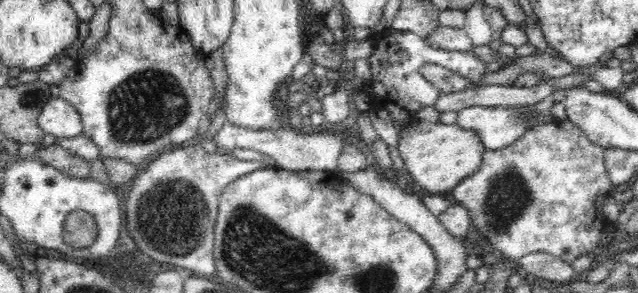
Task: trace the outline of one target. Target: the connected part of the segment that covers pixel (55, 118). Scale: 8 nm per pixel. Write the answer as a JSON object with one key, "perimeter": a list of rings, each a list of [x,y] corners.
{"perimeter":[[[51,96],[40,110],[37,123],[45,134],[50,133],[57,139],[82,135],[80,115],[76,108],[64,98]]]}

